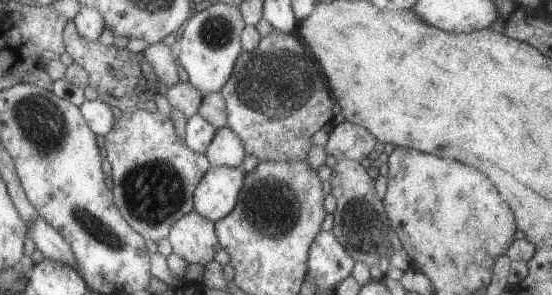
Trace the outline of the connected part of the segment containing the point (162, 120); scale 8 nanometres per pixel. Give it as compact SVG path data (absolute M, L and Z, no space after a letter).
M134 110L124 112L113 122L113 128L104 136L105 156L111 170L112 197L123 220L145 240L159 242L167 238L171 226L194 208L193 191L210 164L203 154L193 152L179 140L170 118L159 111Z

